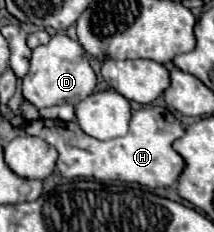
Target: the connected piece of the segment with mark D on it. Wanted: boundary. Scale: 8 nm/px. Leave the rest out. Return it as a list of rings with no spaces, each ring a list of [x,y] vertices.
[[[54,34],[48,44],[32,50],[30,70],[22,80],[22,96],[36,108],[46,108],[54,104],[72,104],[76,106],[80,100],[92,94],[96,86],[96,74],[88,62],[88,54],[84,48],[70,40],[66,34]]]

